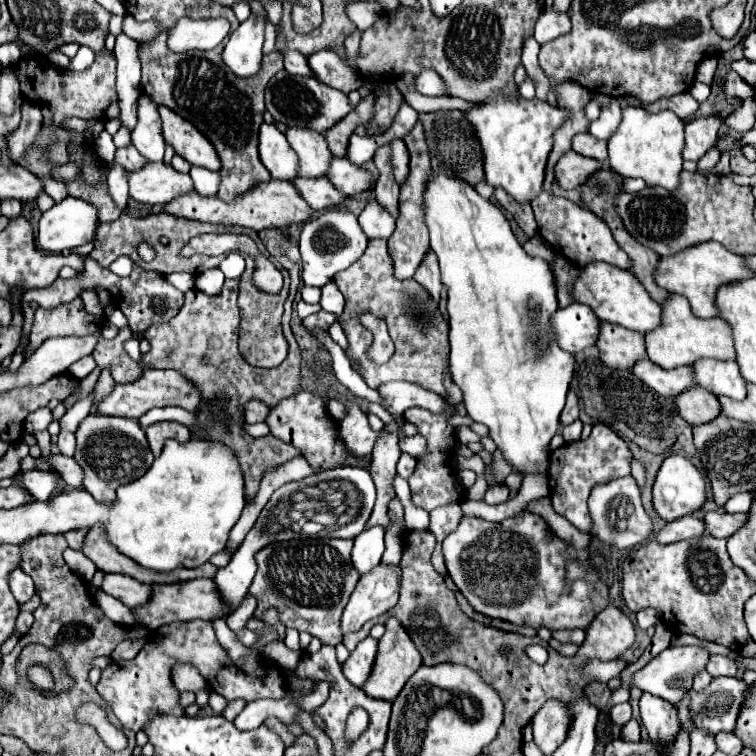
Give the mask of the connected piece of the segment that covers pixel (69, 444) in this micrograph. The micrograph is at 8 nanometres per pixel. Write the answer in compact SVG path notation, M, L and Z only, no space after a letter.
M61 430L57 446L59 446L59 452L63 456L73 456L75 454L75 434L71 434L67 430Z

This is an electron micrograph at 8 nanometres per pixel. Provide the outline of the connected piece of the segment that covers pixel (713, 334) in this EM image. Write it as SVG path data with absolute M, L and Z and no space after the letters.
M671 294L667 304L663 304L663 320L661 326L649 332L647 336L647 356L651 362L655 362L661 368L677 368L677 366L693 366L701 358L713 358L713 360L735 360L735 348L733 348L733 332L721 318L697 318L689 302L679 296Z

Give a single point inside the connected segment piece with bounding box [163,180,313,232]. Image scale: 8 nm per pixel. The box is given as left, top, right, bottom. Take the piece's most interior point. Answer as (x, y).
(276, 204)

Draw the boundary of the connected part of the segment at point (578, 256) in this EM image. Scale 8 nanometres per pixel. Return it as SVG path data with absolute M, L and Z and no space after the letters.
M541 192L533 202L533 212L535 220L539 226L539 234L553 246L553 250L567 260L571 260L577 266L587 266L591 262L607 262L617 268L631 268L629 256L623 252L623 248L613 240L613 234L609 226L591 210L581 208L573 204L571 200L559 198L559 196L549 196L547 192Z

